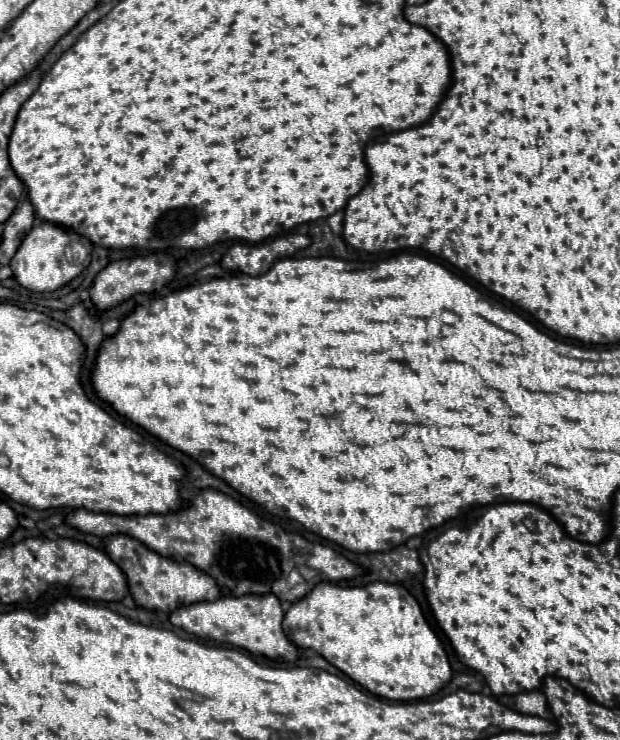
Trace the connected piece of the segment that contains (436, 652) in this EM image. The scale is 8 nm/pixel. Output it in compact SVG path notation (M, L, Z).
M318 582L306 598L292 604L286 612L284 632L292 642L302 648L316 650L354 682L386 700L410 702L428 698L452 678L448 654L438 634L428 624L418 600L400 584L374 582L358 588L342 588L330 582Z

